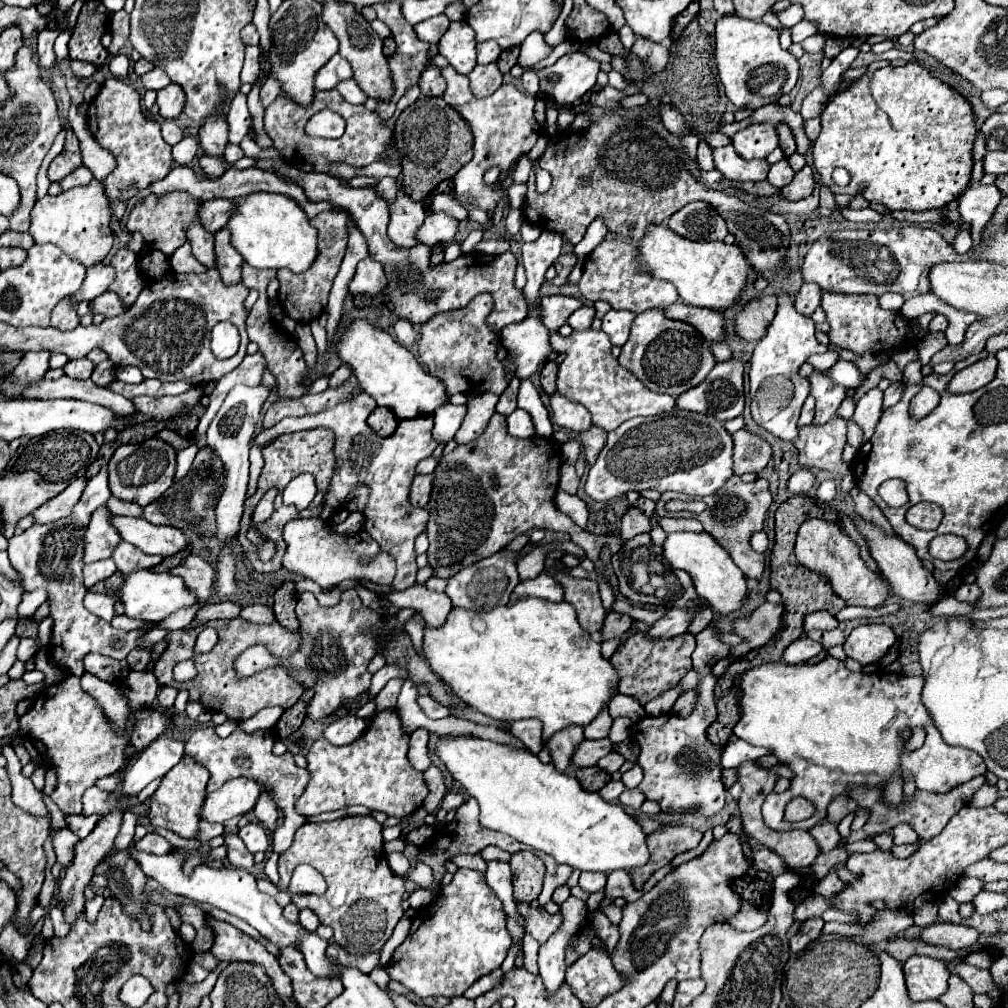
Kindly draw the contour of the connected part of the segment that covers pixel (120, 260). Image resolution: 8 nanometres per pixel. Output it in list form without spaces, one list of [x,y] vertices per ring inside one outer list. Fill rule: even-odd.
[[[121,248],[111,258],[109,264],[115,268],[115,280],[113,280],[113,284],[109,284],[107,290],[115,292],[123,300],[125,310],[129,310],[133,306],[133,302],[137,300],[139,292],[147,286],[147,282],[143,280],[141,272],[137,268],[137,254],[131,252],[129,248]]]

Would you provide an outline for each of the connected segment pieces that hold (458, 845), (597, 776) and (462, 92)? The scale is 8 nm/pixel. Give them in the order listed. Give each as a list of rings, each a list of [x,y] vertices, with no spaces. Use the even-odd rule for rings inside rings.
[[[469,798],[463,806],[459,806],[455,818],[437,832],[437,840],[431,842],[429,848],[423,848],[423,850],[417,854],[415,860],[427,864],[427,866],[433,870],[433,882],[435,882],[435,884],[441,884],[441,880],[443,880],[443,876],[445,876],[445,872],[447,872],[445,864],[447,864],[453,856],[457,856],[457,854],[477,854],[477,852],[481,852],[481,850],[483,850],[485,846],[489,846],[489,844],[491,844],[491,846],[499,846],[501,850],[507,850],[507,852],[511,852],[511,854],[527,848],[525,844],[521,844],[521,842],[517,842],[517,840],[513,840],[513,838],[509,838],[509,836],[503,836],[501,832],[493,832],[493,830],[481,828],[477,818],[479,818],[477,800],[475,800],[475,798]]]
[[[581,768],[575,772],[577,780],[581,782],[581,786],[587,790],[587,792],[599,792],[609,780],[611,780],[611,774],[601,770],[601,768]]]
[[[445,66],[441,68],[441,76],[445,78],[447,82],[447,88],[443,92],[443,100],[449,104],[449,106],[459,106],[459,104],[465,104],[473,98],[471,90],[469,90],[469,80],[467,76],[463,74],[457,74],[451,66]]]

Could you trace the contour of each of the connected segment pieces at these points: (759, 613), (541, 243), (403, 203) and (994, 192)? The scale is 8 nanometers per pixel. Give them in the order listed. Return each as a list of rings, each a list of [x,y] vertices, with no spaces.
[[[765,602],[763,606],[759,606],[757,610],[753,610],[747,618],[743,620],[737,620],[735,622],[735,634],[743,636],[747,642],[745,644],[739,644],[731,650],[731,656],[743,656],[747,654],[749,650],[753,648],[759,648],[759,646],[765,646],[769,644],[777,630],[783,628],[783,604],[771,604],[771,602]]]
[[[543,232],[539,240],[523,244],[523,264],[527,270],[527,286],[523,288],[523,294],[527,300],[535,300],[539,296],[545,272],[559,258],[561,244],[563,238],[557,232]]]
[[[399,188],[397,196],[393,202],[389,202],[389,238],[393,244],[397,244],[399,248],[413,248],[417,246],[415,234],[421,228],[423,220],[425,220],[425,208],[421,202],[409,200],[409,196],[405,196],[403,188]]]
[[[995,184],[989,186],[971,186],[961,198],[959,198],[959,214],[963,222],[971,224],[971,237],[973,240],[973,247],[978,246],[981,239],[981,228],[991,220],[995,208],[1001,202],[1001,192],[997,190]]]

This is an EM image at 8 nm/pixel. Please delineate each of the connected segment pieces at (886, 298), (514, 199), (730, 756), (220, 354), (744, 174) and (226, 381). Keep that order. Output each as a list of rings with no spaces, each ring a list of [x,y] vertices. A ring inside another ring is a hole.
[[[883,294],[881,298],[879,298],[879,306],[883,308],[883,310],[893,310],[893,312],[899,312],[899,308],[903,306],[903,296],[901,294]]]
[[[512,184],[508,189],[511,207],[520,209],[524,204],[524,198],[527,193],[527,186],[520,184]]]
[[[735,740],[735,742],[729,742],[727,748],[723,750],[723,756],[721,756],[721,766],[731,766],[731,768],[737,768],[741,762],[747,762],[747,760],[757,760],[761,756],[769,756],[769,748],[757,748],[757,746],[751,746],[743,740]]]
[[[221,322],[213,328],[211,334],[211,352],[217,358],[231,358],[239,348],[239,332],[233,324],[229,322]]]
[[[725,146],[725,148],[717,148],[713,152],[713,160],[715,160],[715,168],[729,180],[735,182],[761,182],[767,178],[769,172],[769,162],[767,160],[743,160],[733,146]]]
[[[255,352],[253,356],[245,356],[243,362],[229,374],[225,374],[217,384],[215,384],[215,390],[209,394],[209,406],[205,408],[201,420],[199,420],[199,426],[197,426],[197,432],[199,434],[205,434],[213,416],[217,414],[217,410],[221,408],[227,392],[237,386],[237,384],[247,384],[247,386],[257,386],[261,382],[261,376],[265,372],[267,364],[265,364],[265,358],[261,352]]]

